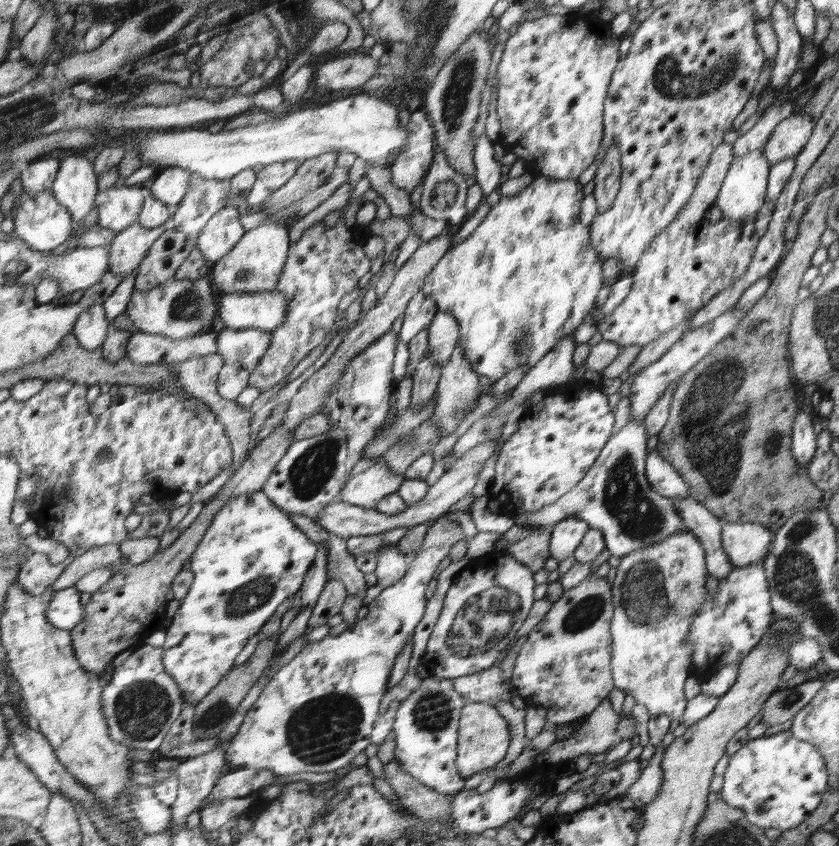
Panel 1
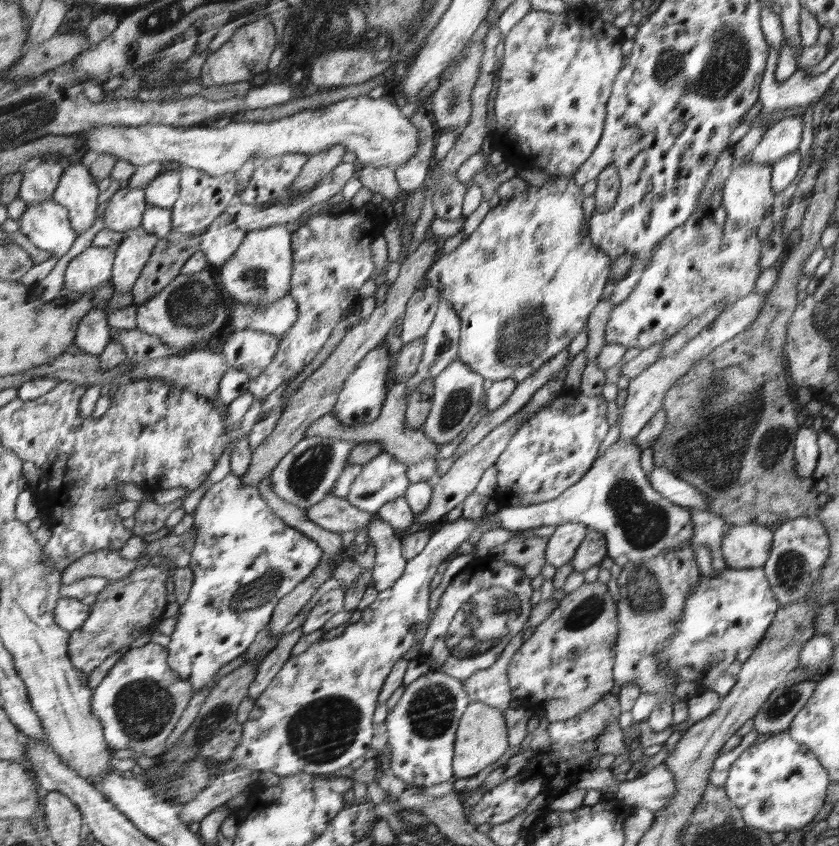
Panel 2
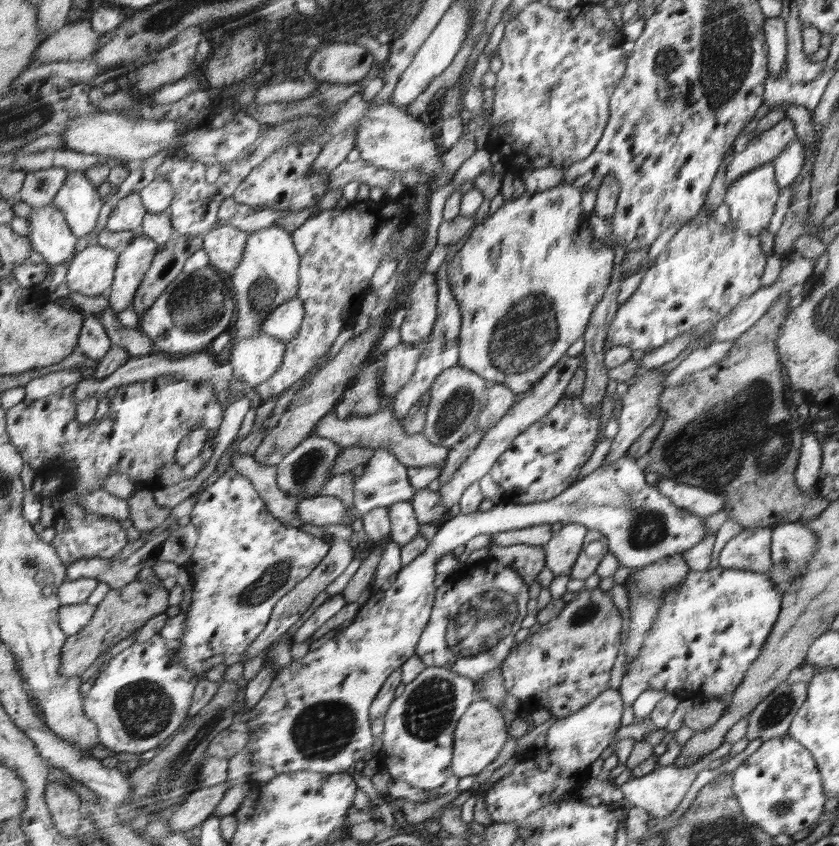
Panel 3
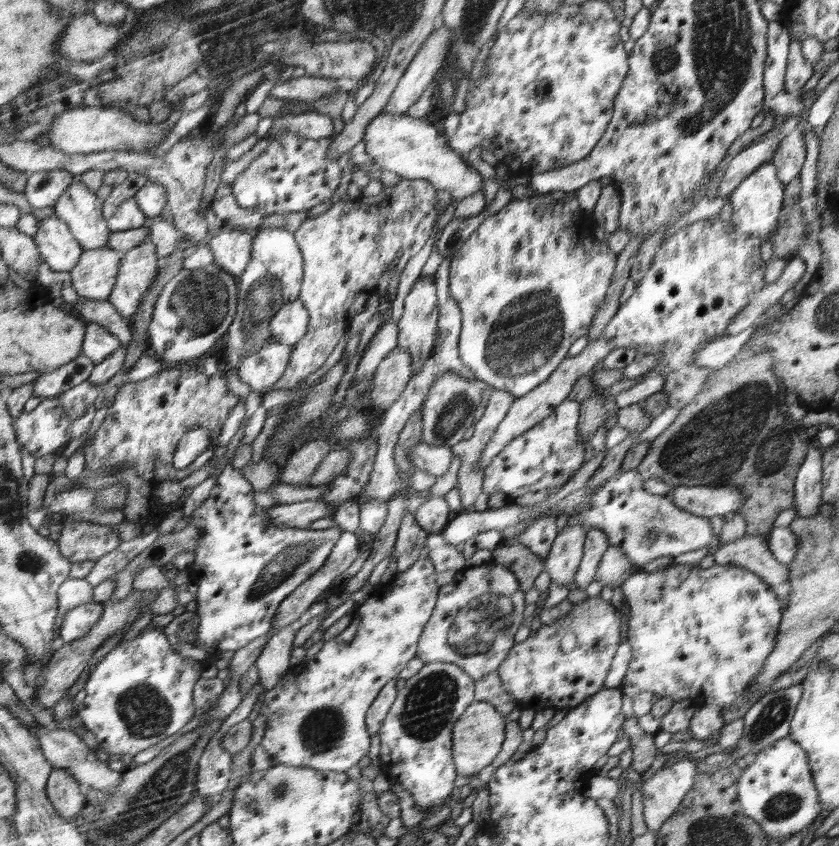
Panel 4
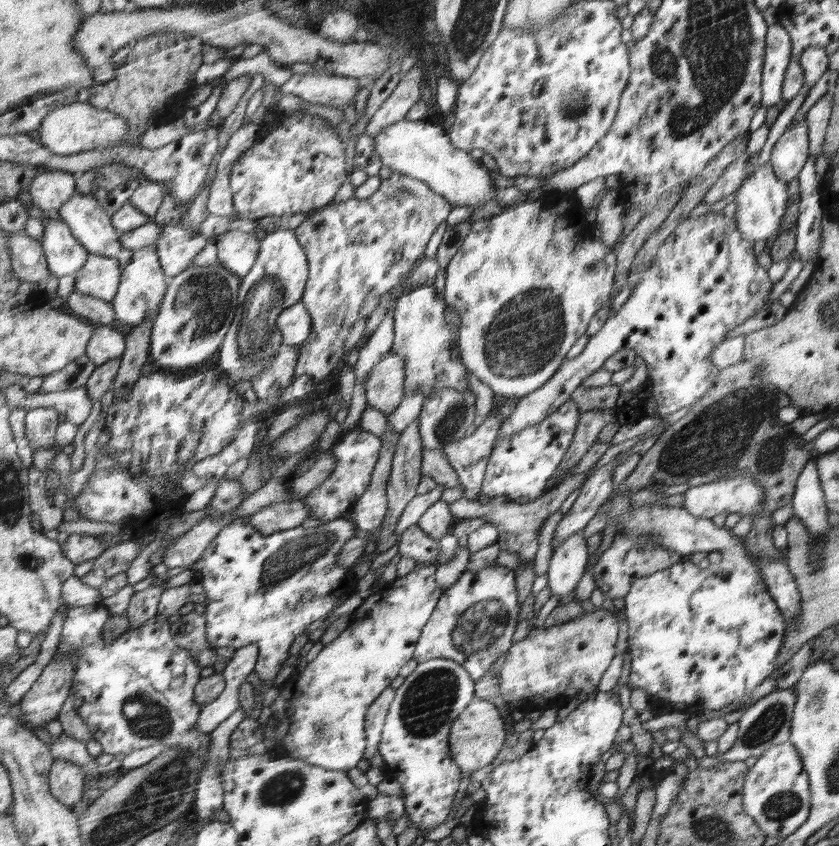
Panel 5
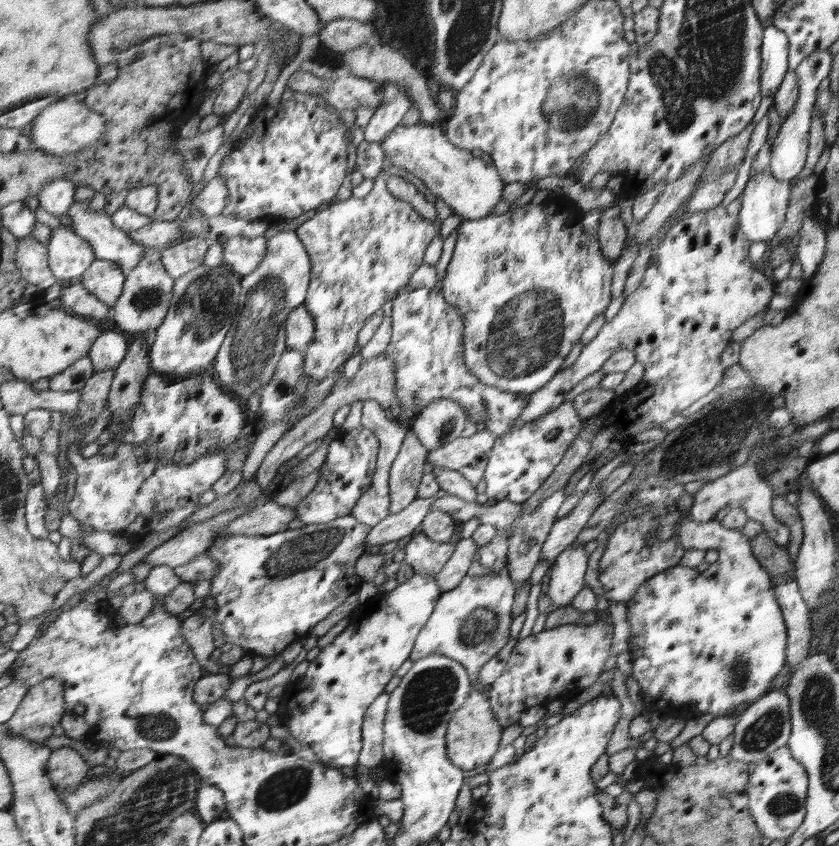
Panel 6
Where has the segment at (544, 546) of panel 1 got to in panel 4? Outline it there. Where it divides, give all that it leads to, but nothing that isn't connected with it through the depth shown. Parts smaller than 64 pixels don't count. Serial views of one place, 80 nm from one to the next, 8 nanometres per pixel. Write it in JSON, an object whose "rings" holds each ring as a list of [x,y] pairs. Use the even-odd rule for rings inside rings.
{"rings":[[[516,543],[514,546],[500,544],[493,550],[491,562],[510,569],[519,578],[524,593],[534,587],[534,581],[545,570],[544,559],[522,543]]]}

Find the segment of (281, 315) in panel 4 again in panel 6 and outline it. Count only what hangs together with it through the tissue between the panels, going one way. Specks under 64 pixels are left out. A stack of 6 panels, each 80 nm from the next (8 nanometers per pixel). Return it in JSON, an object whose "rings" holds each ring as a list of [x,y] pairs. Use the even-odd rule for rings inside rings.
{"rings":[[[302,304],[288,315],[287,348],[305,353],[315,336],[315,319]]]}

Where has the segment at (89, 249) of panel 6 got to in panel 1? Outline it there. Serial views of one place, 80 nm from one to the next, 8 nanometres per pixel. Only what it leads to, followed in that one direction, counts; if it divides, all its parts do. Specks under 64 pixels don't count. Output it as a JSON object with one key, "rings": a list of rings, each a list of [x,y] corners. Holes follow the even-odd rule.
{"rings":[[[24,189],[22,191],[21,204],[15,215],[17,226],[14,236],[24,240],[34,250],[51,251],[54,248],[60,248],[62,244],[66,244],[72,238],[74,220],[75,217],[71,209],[60,204],[60,201],[56,198],[52,190],[32,196],[25,192]]]}

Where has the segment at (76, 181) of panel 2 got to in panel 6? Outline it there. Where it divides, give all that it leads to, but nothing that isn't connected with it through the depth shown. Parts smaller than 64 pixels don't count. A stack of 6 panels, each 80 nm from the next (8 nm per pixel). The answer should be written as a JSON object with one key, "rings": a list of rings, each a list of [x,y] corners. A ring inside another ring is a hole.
{"rings":[[[76,201],[70,209],[73,229],[95,248],[98,260],[111,261],[128,274],[141,262],[146,247],[136,243],[128,233],[112,226],[110,215],[88,212],[90,202]]]}

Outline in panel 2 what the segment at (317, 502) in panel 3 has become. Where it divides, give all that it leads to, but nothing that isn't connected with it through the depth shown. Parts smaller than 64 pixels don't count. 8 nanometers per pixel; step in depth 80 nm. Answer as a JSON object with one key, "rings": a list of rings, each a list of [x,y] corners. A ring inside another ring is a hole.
{"rings":[[[332,494],[316,506],[305,510],[306,518],[322,528],[337,532],[355,532],[356,528],[368,528],[374,522],[374,513],[356,508],[351,501]]]}

